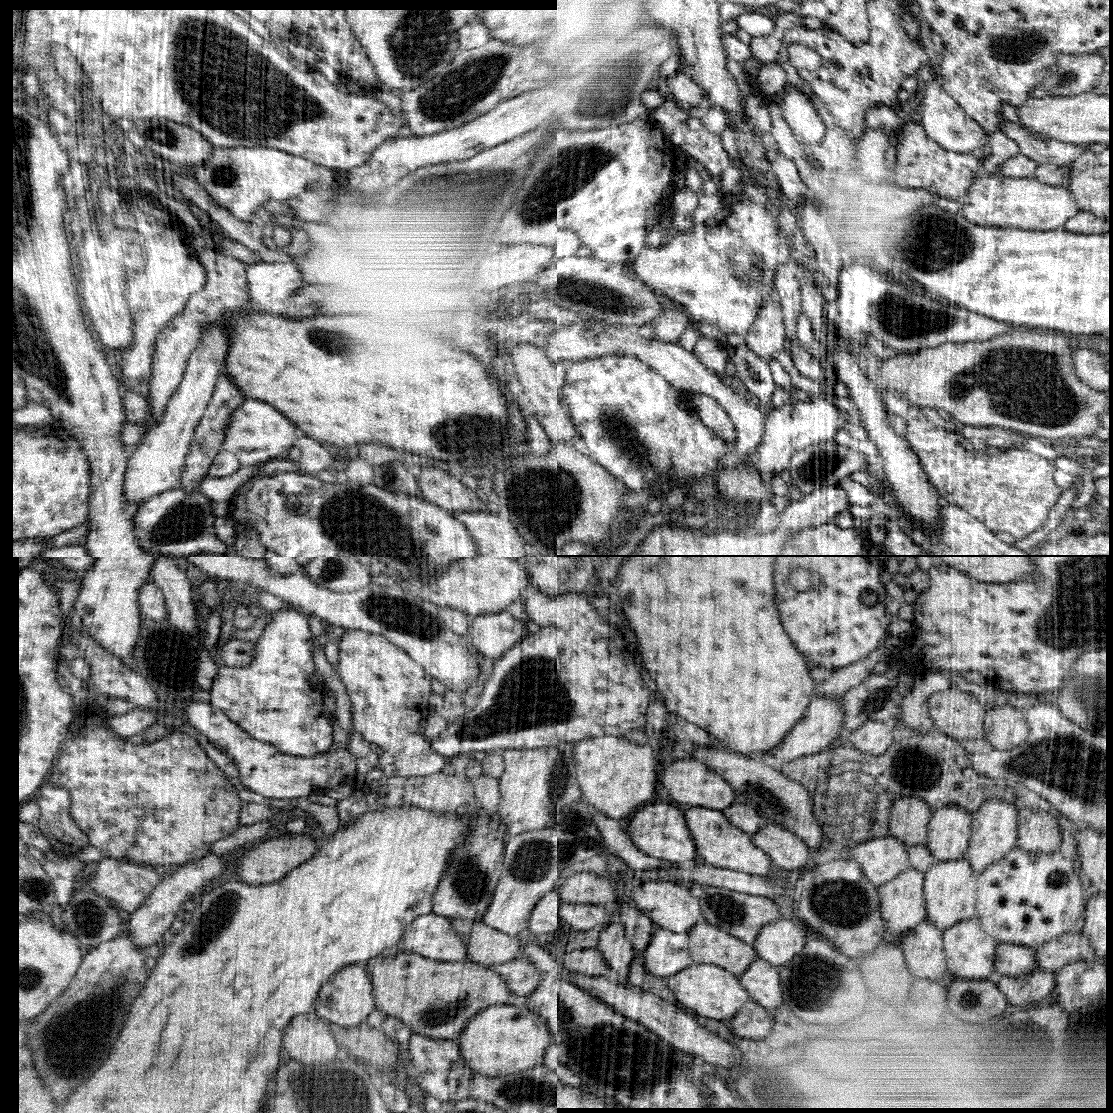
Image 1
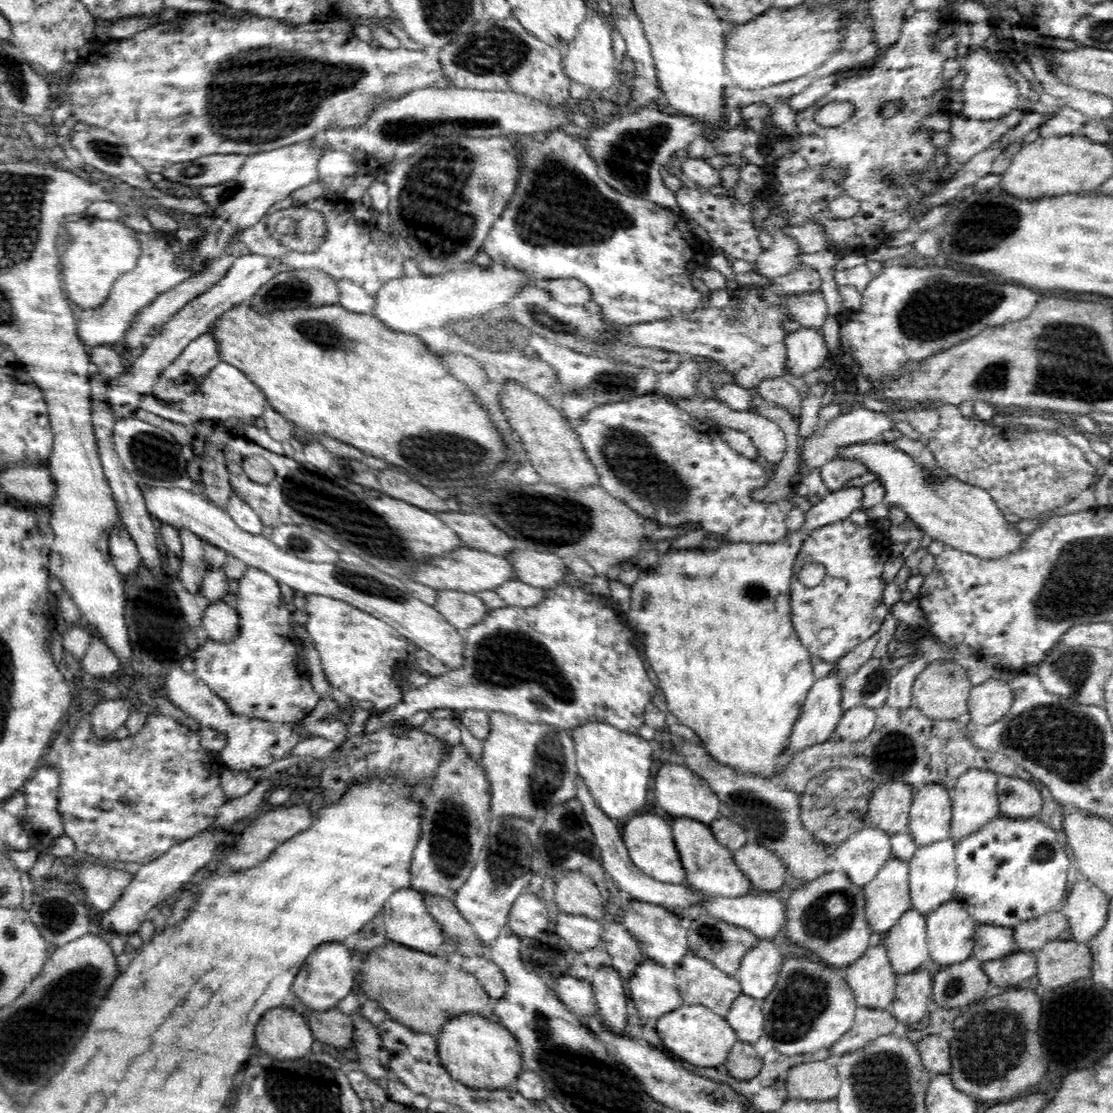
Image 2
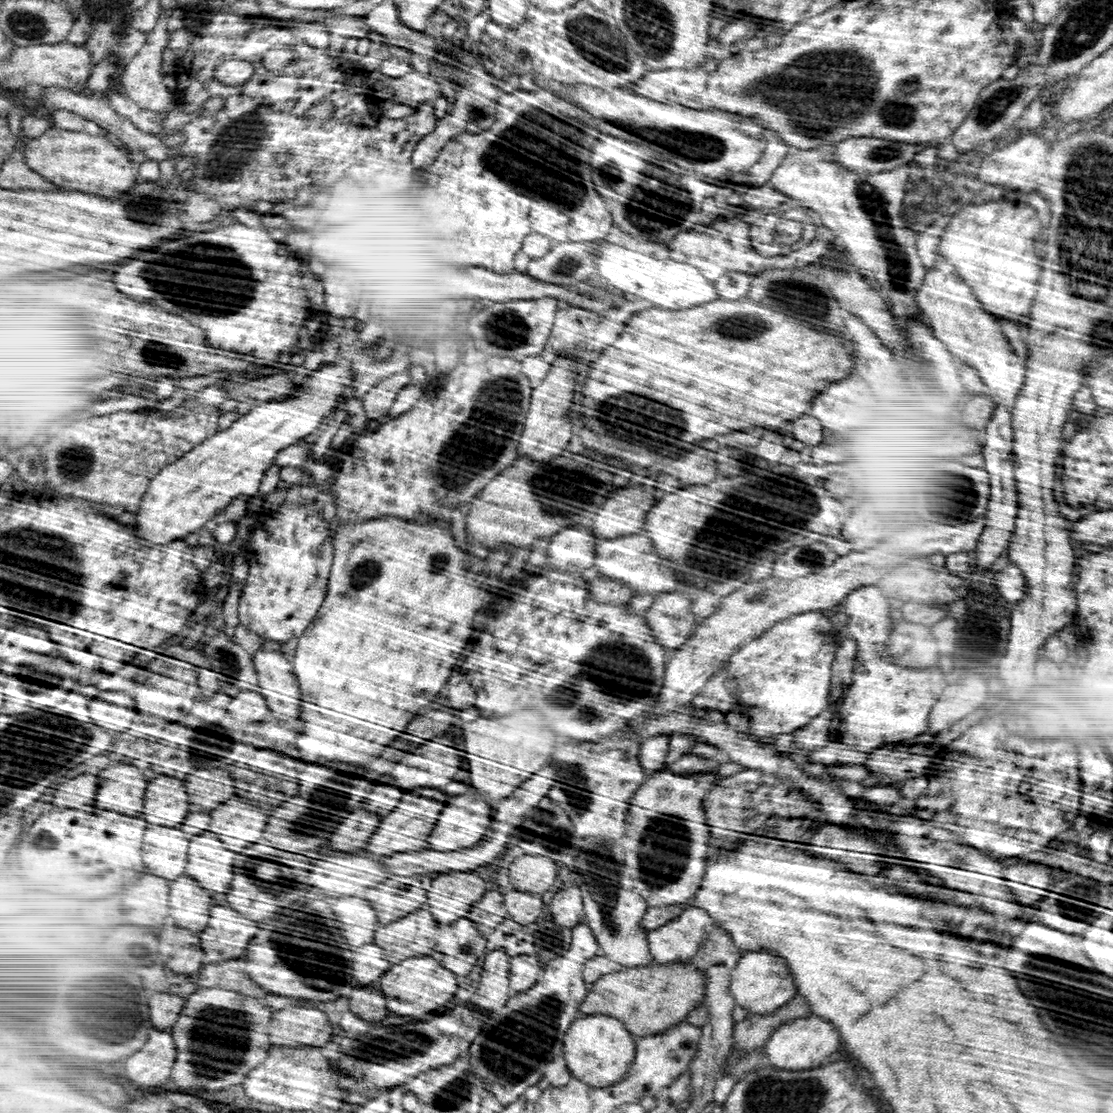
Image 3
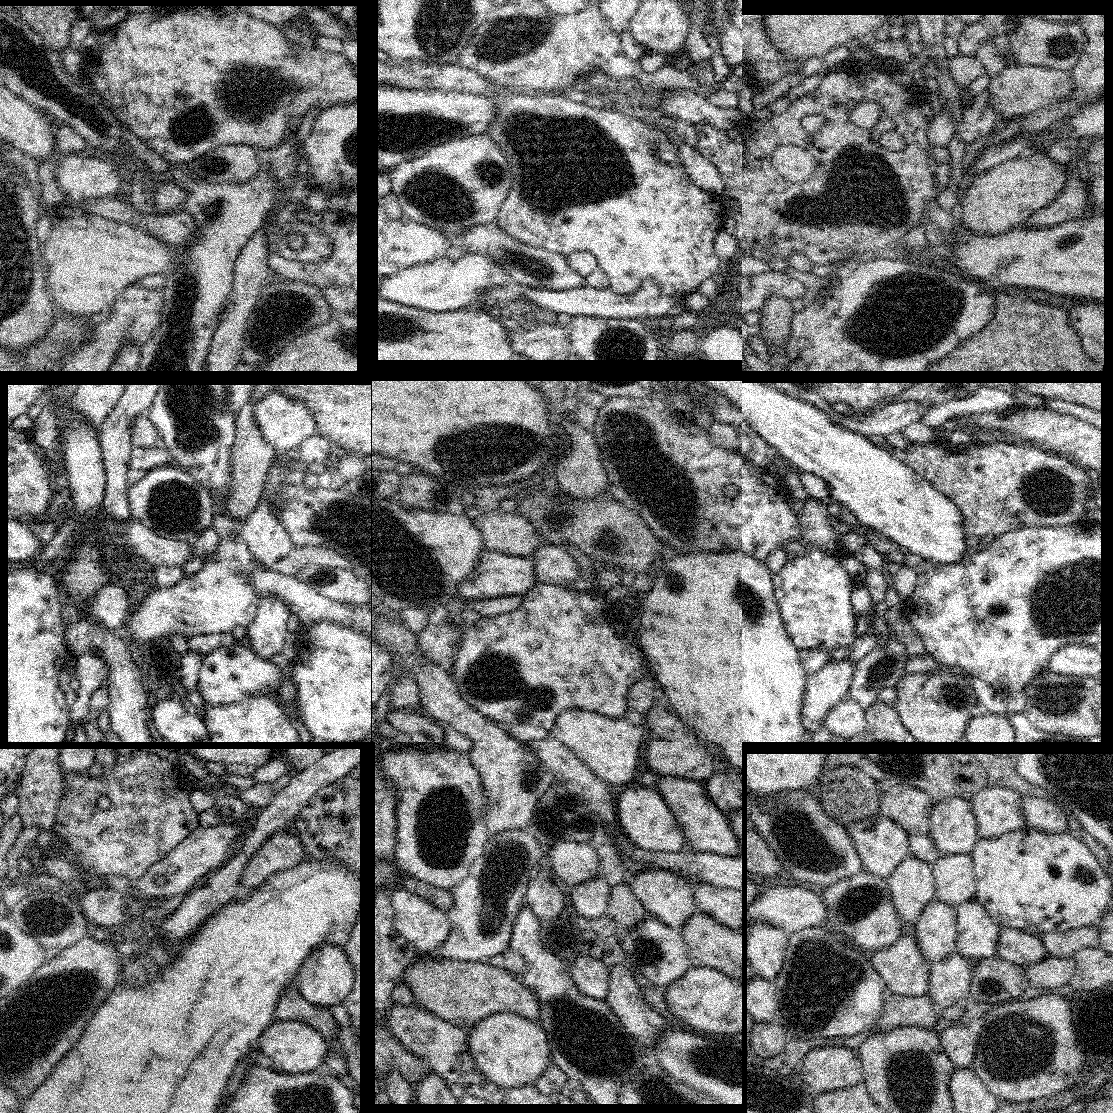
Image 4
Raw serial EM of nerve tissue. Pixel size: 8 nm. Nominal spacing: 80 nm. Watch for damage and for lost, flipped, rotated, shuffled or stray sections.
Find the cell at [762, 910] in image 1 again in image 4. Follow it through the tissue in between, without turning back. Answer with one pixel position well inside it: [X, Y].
[728, 907]

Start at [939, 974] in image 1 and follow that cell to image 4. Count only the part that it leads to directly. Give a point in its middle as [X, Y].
[937, 930]

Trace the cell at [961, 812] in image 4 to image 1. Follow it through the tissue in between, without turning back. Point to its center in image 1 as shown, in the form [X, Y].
[948, 838]

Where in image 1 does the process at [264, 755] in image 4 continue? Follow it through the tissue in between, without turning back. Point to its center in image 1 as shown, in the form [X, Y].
[277, 702]

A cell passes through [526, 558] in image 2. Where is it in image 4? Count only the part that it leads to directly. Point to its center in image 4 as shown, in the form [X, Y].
[552, 565]

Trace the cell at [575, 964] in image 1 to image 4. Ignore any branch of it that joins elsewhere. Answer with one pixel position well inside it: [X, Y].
[591, 976]

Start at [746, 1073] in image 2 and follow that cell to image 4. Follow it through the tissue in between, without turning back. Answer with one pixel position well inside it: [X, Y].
[768, 1041]

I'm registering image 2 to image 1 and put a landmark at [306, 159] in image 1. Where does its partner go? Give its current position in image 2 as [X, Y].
[329, 137]

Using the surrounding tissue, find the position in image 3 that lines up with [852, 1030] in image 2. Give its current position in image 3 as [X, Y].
[254, 984]

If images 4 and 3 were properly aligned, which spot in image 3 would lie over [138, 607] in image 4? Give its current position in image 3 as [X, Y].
[994, 584]

